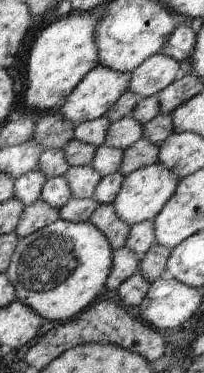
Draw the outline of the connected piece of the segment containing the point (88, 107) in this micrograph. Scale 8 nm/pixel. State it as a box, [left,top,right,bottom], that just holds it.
[57,65,130,126]

